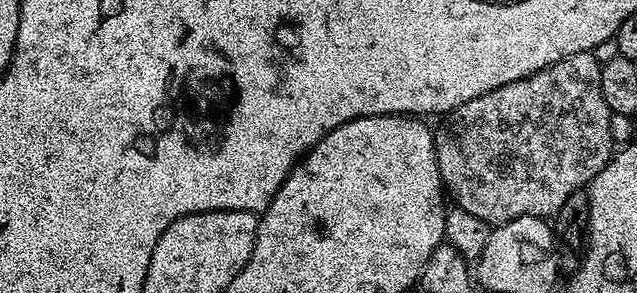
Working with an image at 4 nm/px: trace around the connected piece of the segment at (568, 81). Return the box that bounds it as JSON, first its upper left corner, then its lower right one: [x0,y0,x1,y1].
[435,52,614,227]

